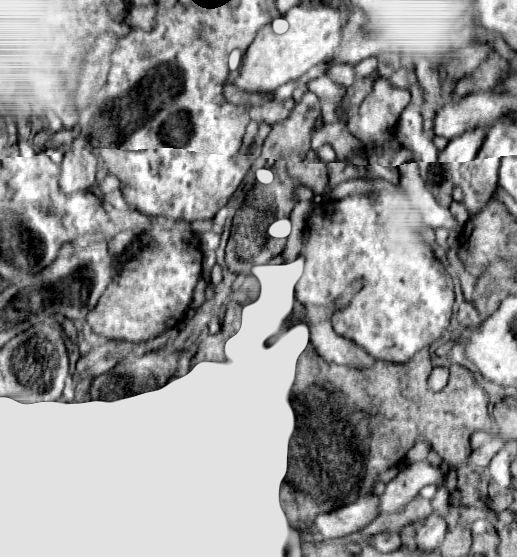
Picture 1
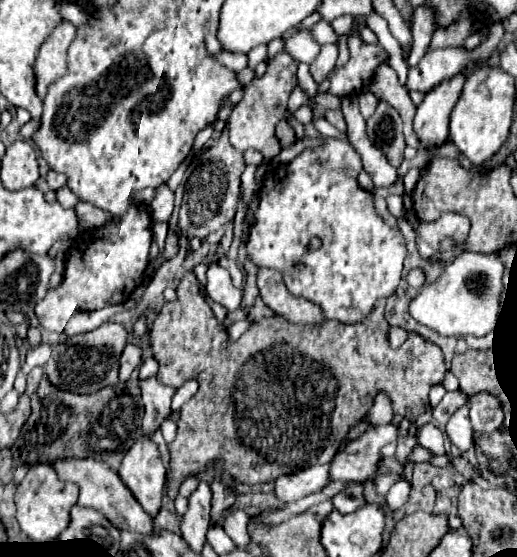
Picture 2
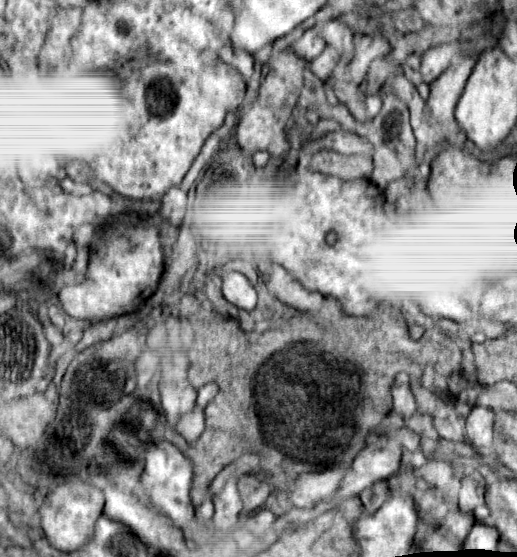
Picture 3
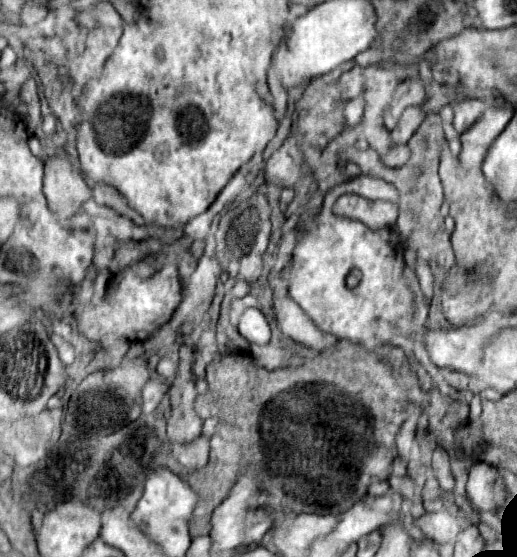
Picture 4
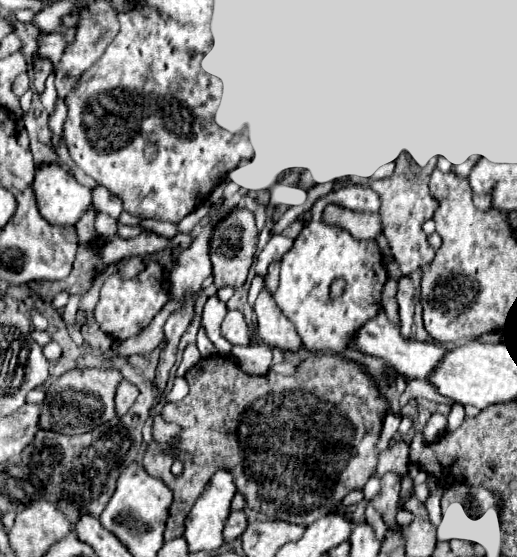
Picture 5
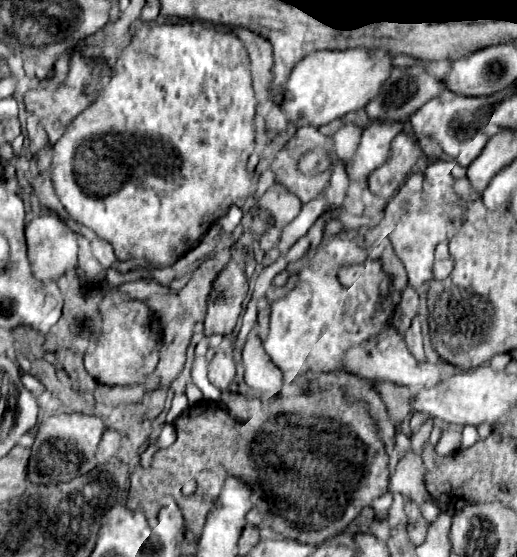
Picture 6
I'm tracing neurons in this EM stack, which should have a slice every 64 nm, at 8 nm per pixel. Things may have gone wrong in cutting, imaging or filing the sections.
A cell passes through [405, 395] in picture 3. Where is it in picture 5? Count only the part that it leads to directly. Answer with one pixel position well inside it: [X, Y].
[392, 423]

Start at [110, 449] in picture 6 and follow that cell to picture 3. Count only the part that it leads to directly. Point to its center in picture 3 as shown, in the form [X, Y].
[149, 361]

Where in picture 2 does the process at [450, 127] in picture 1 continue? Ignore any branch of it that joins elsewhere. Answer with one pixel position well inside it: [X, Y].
[442, 65]

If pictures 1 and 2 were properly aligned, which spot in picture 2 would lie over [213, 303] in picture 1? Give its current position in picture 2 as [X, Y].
[167, 269]

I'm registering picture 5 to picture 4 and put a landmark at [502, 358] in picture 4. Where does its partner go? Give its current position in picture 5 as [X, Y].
[482, 374]

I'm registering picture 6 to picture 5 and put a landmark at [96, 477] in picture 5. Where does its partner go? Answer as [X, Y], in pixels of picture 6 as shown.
[84, 523]

